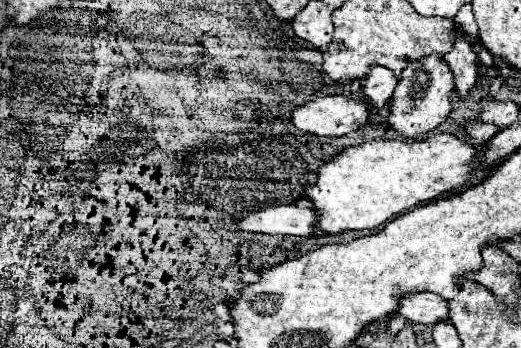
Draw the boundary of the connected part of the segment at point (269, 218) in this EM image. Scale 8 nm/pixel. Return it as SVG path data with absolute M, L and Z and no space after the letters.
M294 204L276 205L260 212L250 212L238 220L240 230L282 234L282 236L316 236L316 210Z

